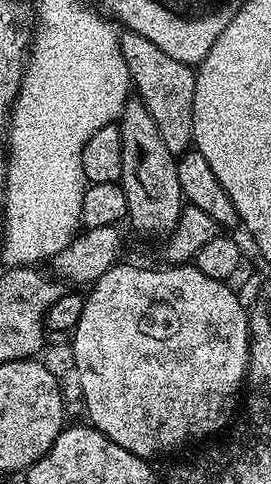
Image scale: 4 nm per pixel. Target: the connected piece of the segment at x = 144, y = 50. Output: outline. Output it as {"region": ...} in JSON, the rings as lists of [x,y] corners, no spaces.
{"region":[[[123,30],[118,36],[124,61],[128,65],[130,82],[136,88],[137,98],[152,113],[156,121],[156,129],[160,129],[160,137],[164,137],[164,145],[174,156],[183,155],[191,150],[194,142],[194,90],[196,89],[195,68],[189,63],[175,61],[152,45],[148,37],[140,37],[140,33]]]}

